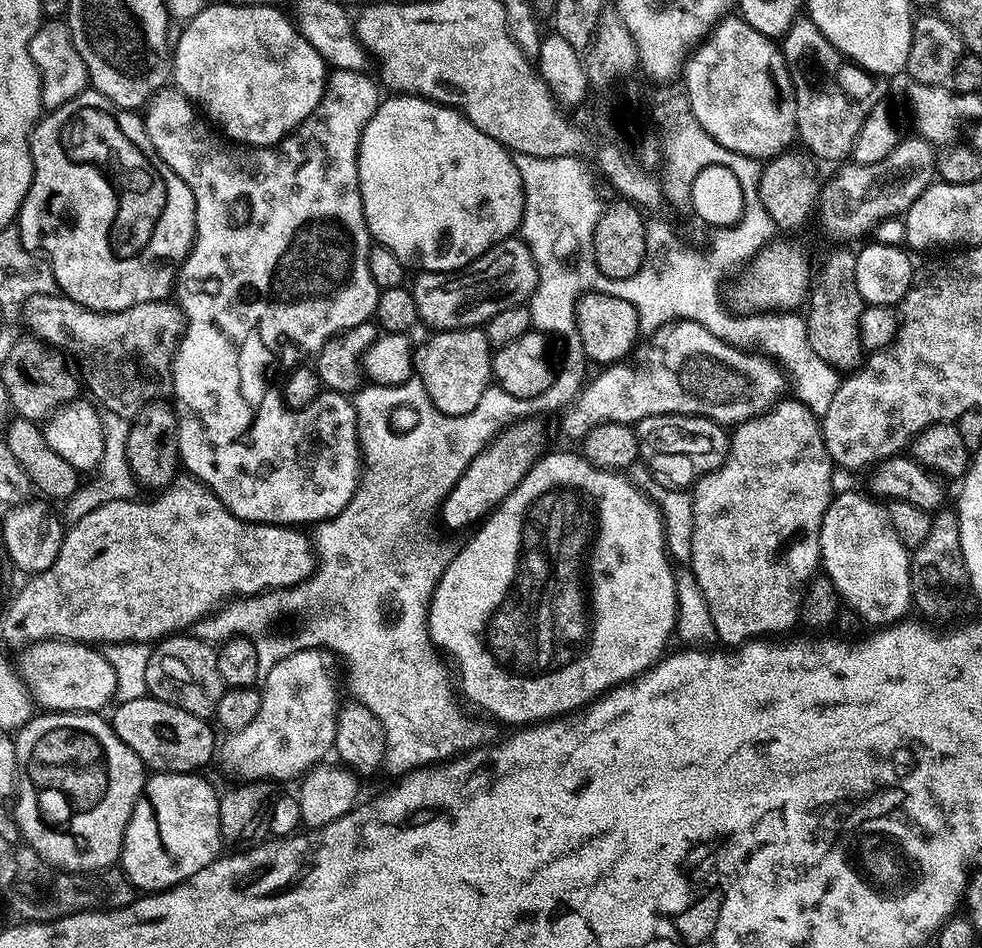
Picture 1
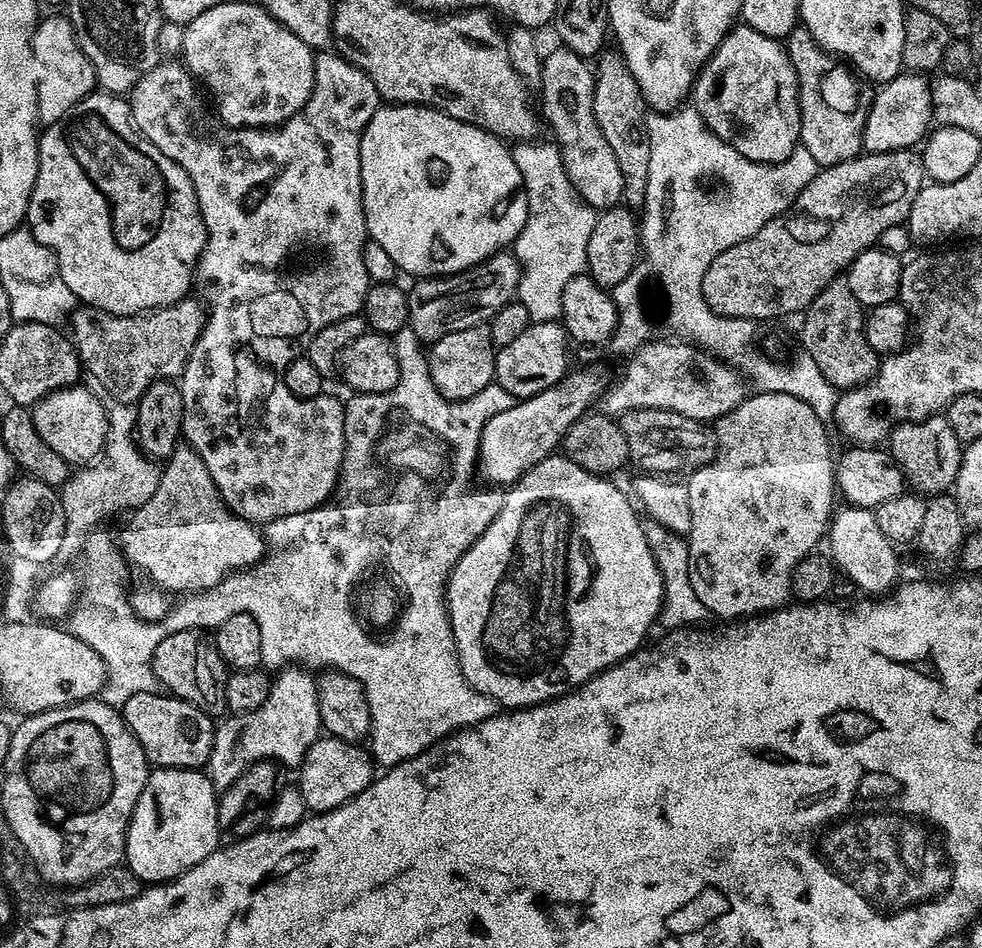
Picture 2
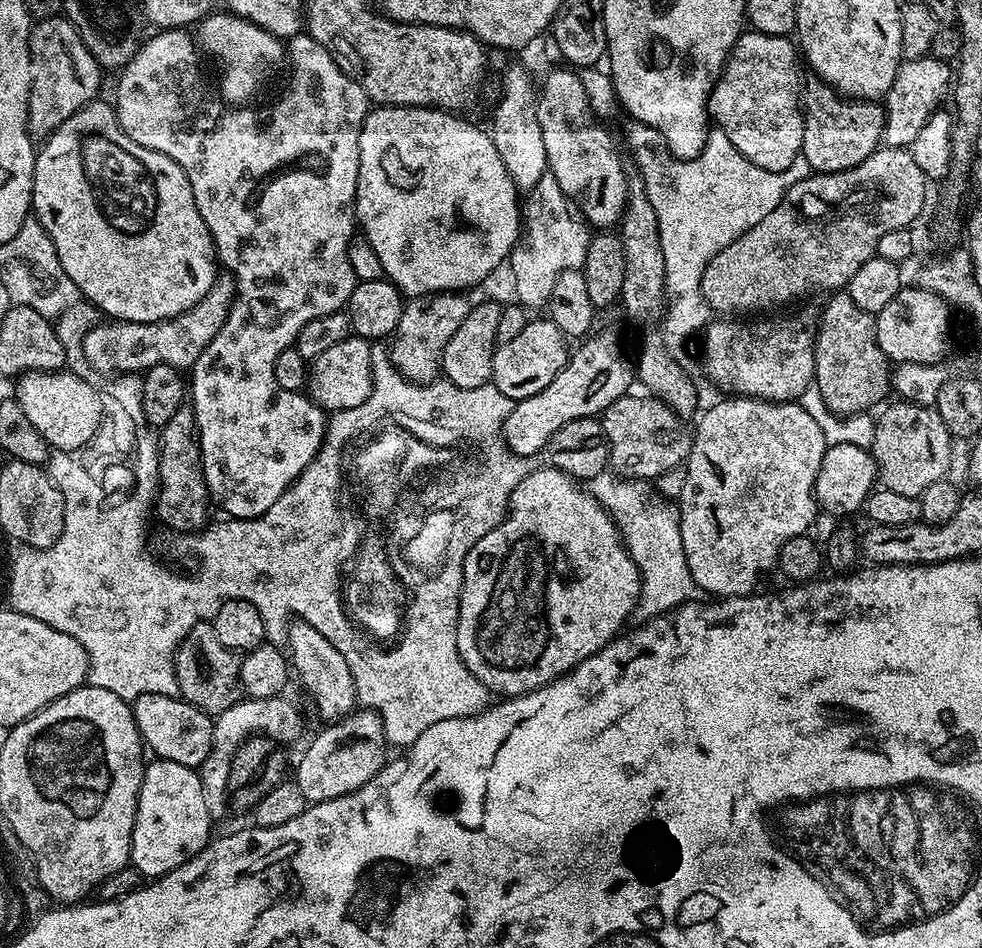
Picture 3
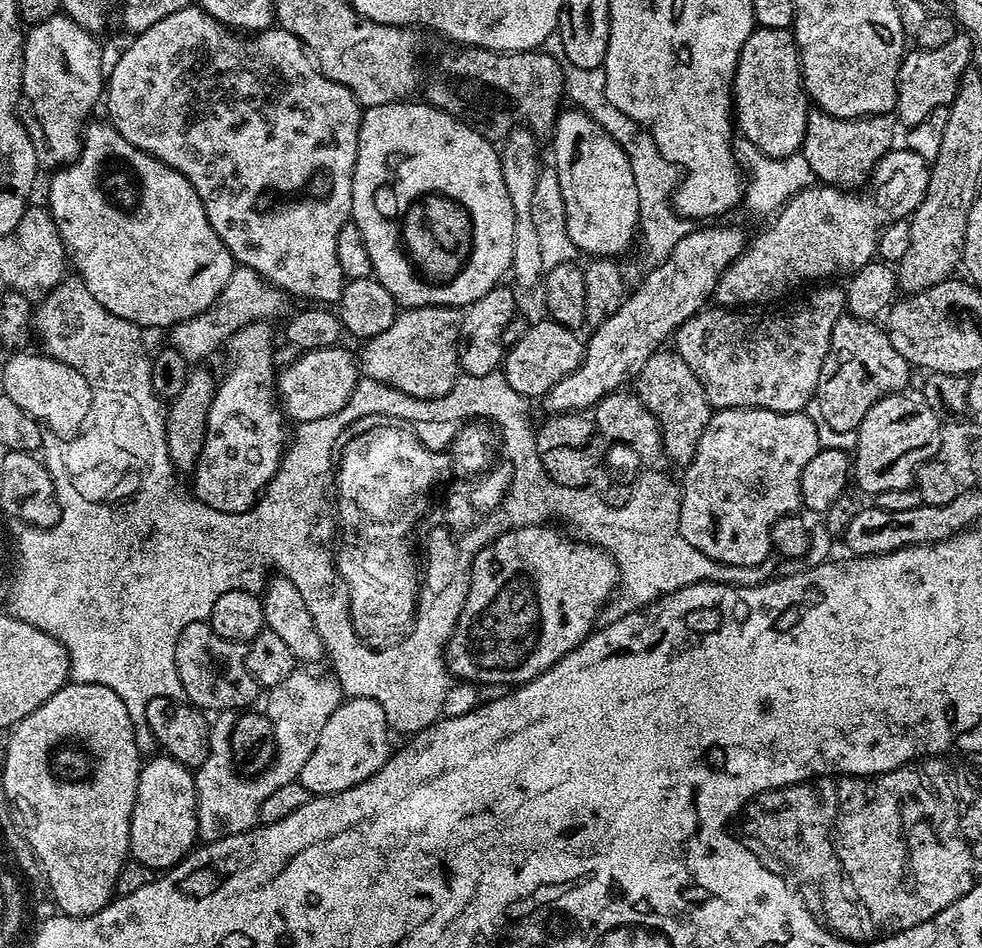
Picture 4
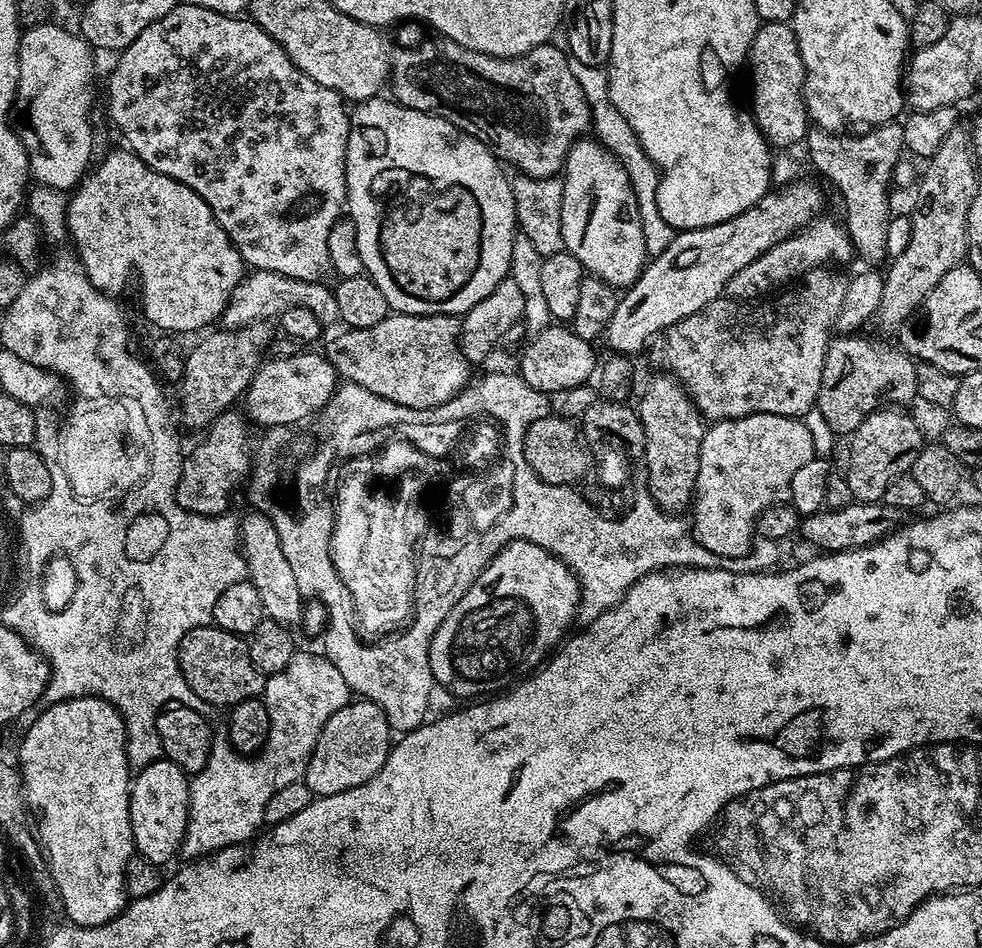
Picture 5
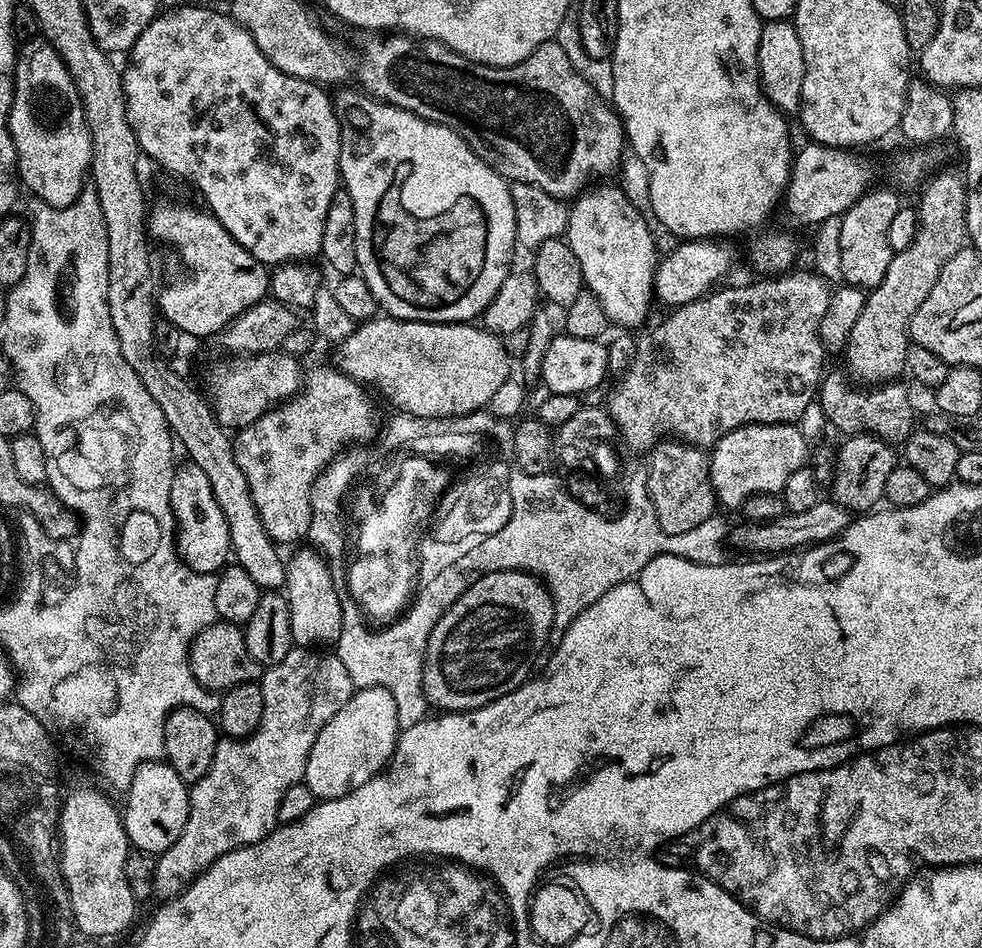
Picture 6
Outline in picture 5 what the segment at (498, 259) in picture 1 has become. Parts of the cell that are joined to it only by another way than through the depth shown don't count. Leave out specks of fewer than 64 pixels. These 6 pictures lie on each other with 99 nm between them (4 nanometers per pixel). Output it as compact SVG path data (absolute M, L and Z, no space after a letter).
M389 314L378 326L348 328L328 344L326 358L341 381L356 383L390 402L410 408L436 407L454 398L470 383L470 365L460 353L458 324L450 316L414 316Z

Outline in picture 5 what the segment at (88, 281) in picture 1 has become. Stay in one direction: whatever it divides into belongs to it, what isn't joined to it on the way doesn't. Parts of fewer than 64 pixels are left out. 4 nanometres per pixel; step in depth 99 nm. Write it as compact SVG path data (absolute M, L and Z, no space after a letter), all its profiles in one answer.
M123 151L110 153L97 168L95 165L71 193L68 202L68 236L70 240L76 243L76 252L80 255L79 267L83 268L84 273L87 274L88 281L99 292L105 294L117 294L116 292L122 291L127 286L132 272L136 272L137 278L140 279L140 304L144 307L144 316L150 323L157 324L160 330L165 333L181 334L180 332L196 332L199 328L204 327L207 329L212 326L207 326L207 324L212 324L215 320L217 323L223 317L225 306L230 302L230 298L236 287L240 285L240 281L244 279L246 275L244 259L240 257L240 252L232 244L232 239L226 234L226 230L222 230L222 226L214 218L210 206L197 192L190 190L190 186L186 186L166 174L158 174L152 168L148 168L146 162L139 160L132 151Z

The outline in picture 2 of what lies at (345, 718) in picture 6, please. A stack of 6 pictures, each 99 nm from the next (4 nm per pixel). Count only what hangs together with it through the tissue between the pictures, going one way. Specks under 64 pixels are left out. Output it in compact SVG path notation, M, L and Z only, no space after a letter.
M325 735L310 746L304 755L304 762L299 769L298 787L306 802L309 813L328 812L352 800L363 788L368 787L374 779L374 761L367 751L360 749L359 743L351 744L345 740L335 740Z

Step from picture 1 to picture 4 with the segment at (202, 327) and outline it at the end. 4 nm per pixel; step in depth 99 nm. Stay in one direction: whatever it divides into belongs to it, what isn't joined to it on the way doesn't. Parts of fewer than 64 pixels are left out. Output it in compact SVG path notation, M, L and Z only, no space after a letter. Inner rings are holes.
M189 6L178 10L174 14L170 14L166 18L162 18L162 22L154 22L153 24L147 25L133 40L136 41L117 58L116 65L114 65L113 68L111 65L110 71L106 76L106 104L108 100L107 119L118 130L118 134L122 134L122 138L126 138L126 142L130 142L138 150L150 153L151 156L158 158L166 166L178 170L178 174L182 174L188 179L190 186L194 186L194 190L206 210L206 218L210 222L210 226L214 226L218 238L222 238L222 242L232 251L232 259L237 265L245 268L253 268L255 272L259 272L265 280L271 280L277 288L284 289L285 293L292 295L293 292L294 295L305 296L308 300L339 301L346 281L342 274L342 266L338 266L338 232L342 230L344 224L349 223L352 214L352 175L354 174L354 166L356 165L358 130L360 129L360 118L362 115L362 105L360 101L353 96L350 90L346 90L346 86L342 86L338 82L326 78L326 74L322 74L320 69L316 67L316 61L308 55L308 49L300 43L300 39L294 34L290 34L285 28L279 26L265 28L255 34L237 34L233 29L229 28L227 24L221 24L219 20L215 20L213 16L211 16L209 12L205 12L203 8L199 6ZM268 322L248 324L237 330L226 342L228 373L224 377L221 375L216 385L200 460L196 463L196 471L191 477L192 488L196 491L193 492L195 499L219 512L244 512L252 507L280 468L282 445L286 440L286 436L280 433L280 427L286 424L286 417L274 395L274 348L273 345L268 345L272 340L272 326Z

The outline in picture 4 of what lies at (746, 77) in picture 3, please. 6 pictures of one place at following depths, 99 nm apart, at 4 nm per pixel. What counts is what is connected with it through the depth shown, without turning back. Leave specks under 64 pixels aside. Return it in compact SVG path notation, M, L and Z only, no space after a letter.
M757 27L746 38L738 58L732 95L734 124L739 135L763 156L794 156L801 151L810 104L804 90L796 37L789 29Z

